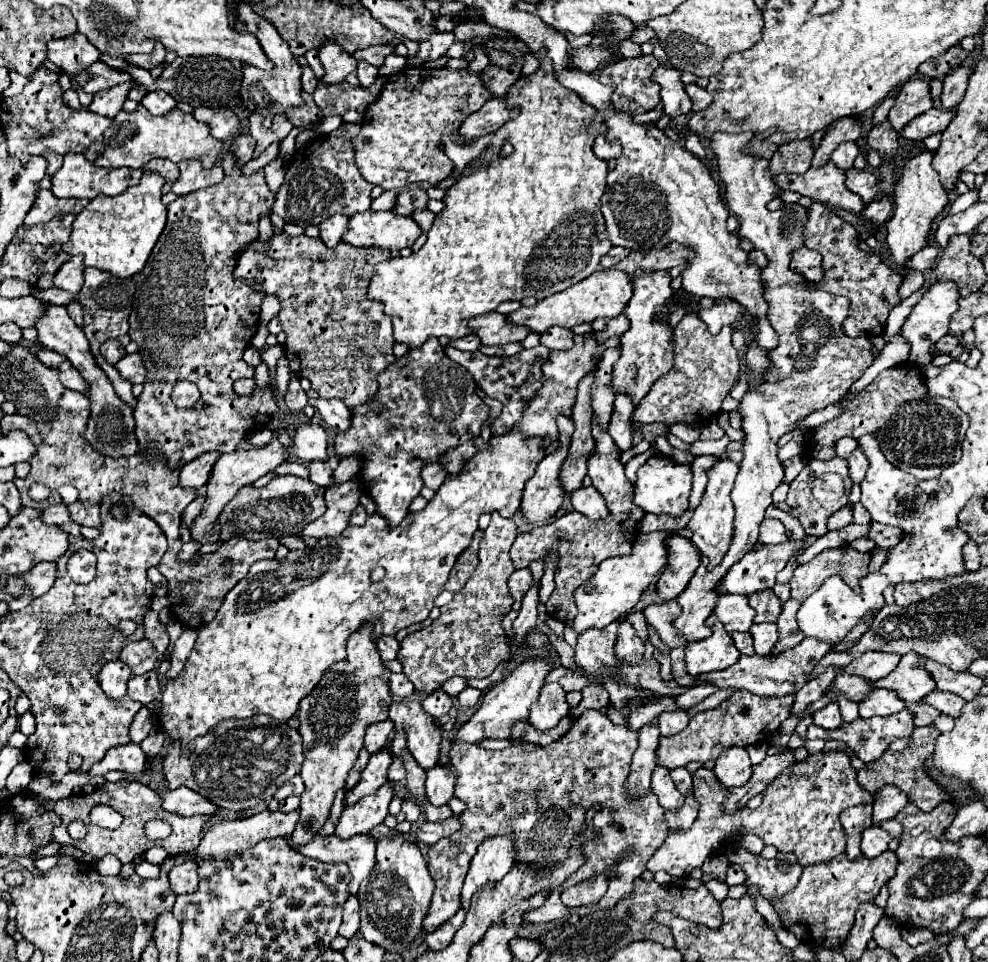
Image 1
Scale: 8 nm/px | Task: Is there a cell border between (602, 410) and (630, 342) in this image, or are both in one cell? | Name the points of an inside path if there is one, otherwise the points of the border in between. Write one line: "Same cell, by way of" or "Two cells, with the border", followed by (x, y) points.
Two cells, with the border (616, 394), (613, 393), (610, 384), (611, 379), (613, 378), (613, 368), (615, 366), (615, 363), (619, 360), (619, 357), (621, 356), (620, 349)

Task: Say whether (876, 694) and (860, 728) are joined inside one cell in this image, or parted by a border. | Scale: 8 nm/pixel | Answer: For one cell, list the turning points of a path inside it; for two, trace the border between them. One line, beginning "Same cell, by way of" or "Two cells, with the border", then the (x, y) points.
Two cells, with the border (859, 718), (870, 719), (871, 717), (876, 716), (888, 717), (889, 715), (899, 713), (899, 711), (903, 711), (903, 709), (906, 708)

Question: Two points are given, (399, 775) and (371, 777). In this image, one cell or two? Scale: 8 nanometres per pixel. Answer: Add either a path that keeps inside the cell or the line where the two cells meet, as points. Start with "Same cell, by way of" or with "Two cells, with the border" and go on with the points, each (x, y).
Two cells, with the border (388, 782), (388, 770), (392, 763), (392, 756)

